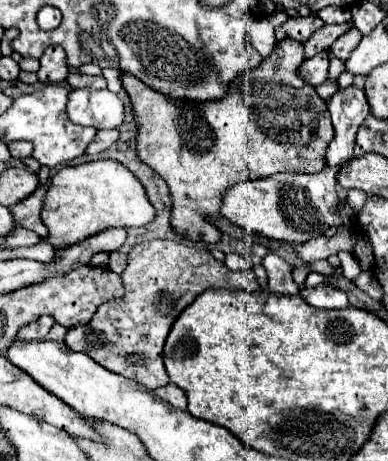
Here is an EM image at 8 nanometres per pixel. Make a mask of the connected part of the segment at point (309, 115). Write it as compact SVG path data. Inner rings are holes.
M290 38L282 40L276 44L272 56L264 58L260 68L256 70L250 70L250 74L242 74L240 78L236 78L236 82L230 86L228 90L228 96L222 98L222 100L216 100L216 102L170 102L166 96L158 94L156 90L144 86L138 78L134 78L132 74L122 74L122 86L124 90L128 92L130 100L132 100L132 108L134 108L134 114L136 114L136 120L138 120L138 156L142 162L146 162L152 170L156 170L168 184L170 188L170 198L172 200L172 209L170 216L170 224L175 233L179 233L191 241L204 242L208 244L214 244L214 242L220 242L222 238L222 232L214 226L214 222L210 218L218 218L220 214L220 206L222 206L222 198L224 198L224 192L238 184L238 182L244 182L244 180L262 180L262 178L268 178L272 174L278 174L278 172L294 172L294 174L316 174L320 170L326 168L326 148L328 144L332 142L334 138L334 130L332 130L332 122L328 118L328 108L326 108L326 102L318 96L316 88L312 88L310 84L306 84L302 78L300 78L300 66L304 62L304 48L300 42L292 42Z

